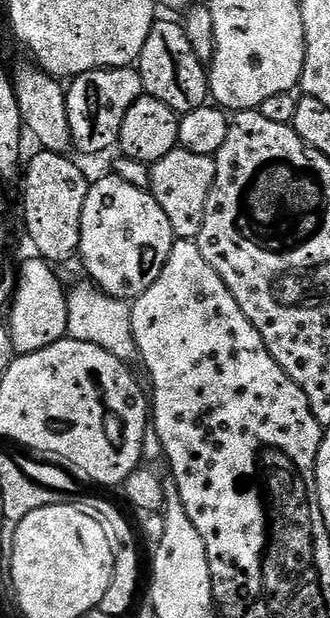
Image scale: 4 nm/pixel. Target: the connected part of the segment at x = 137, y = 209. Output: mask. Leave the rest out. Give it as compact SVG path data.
M114 174L102 177L97 184L95 181L89 187L86 206L82 210L82 242L78 256L81 261L84 259L87 279L106 294L129 302L146 294L146 290L154 286L154 278L162 274L166 258L170 258L173 239L166 213L162 211L162 206L158 206L151 192L138 190L138 186L130 186Z

